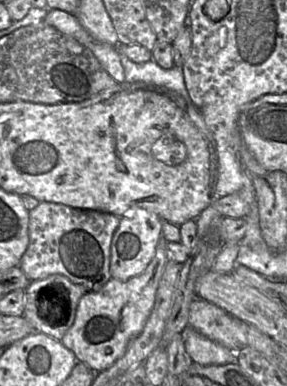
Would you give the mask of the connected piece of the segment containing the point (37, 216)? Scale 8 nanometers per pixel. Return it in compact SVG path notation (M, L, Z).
M39 202L29 211L29 243L19 267L30 281L50 275L65 276L88 292L100 290L110 279L110 247L120 217L60 203Z

